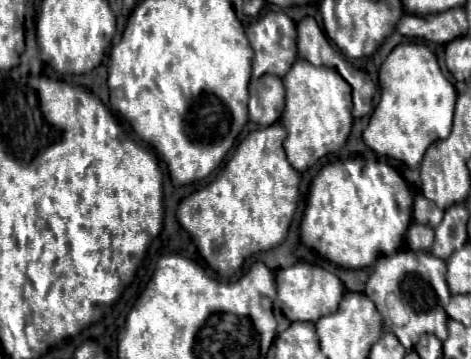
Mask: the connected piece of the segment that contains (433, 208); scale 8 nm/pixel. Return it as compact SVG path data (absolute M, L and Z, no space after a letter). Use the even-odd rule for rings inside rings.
M423 194L415 196L413 218L415 218L417 224L429 224L435 228L443 219L443 215L443 211L431 202L431 200L427 200Z

